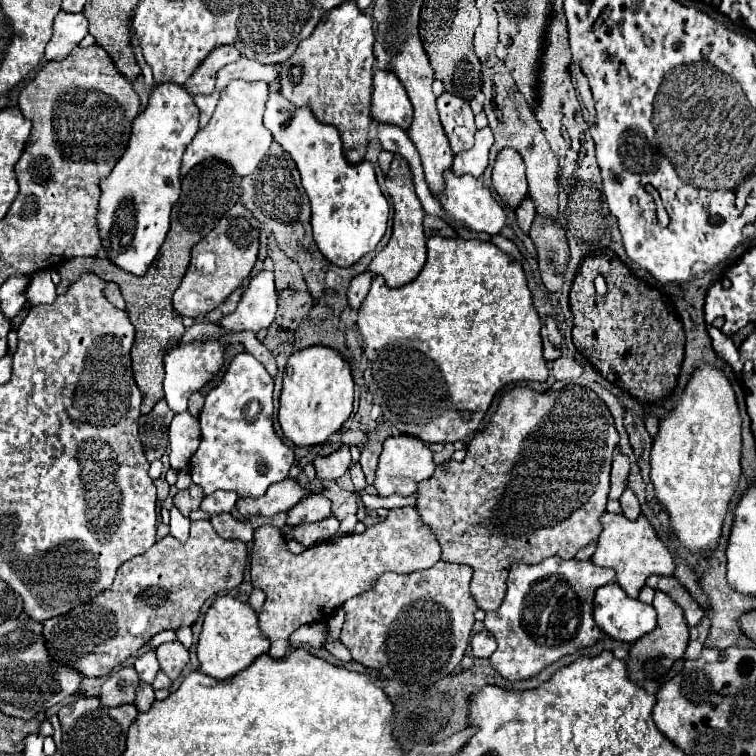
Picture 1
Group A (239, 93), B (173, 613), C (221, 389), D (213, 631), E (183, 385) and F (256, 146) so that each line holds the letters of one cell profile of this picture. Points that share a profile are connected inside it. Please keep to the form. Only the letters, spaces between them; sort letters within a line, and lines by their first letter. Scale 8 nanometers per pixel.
A F
B
C
D
E

